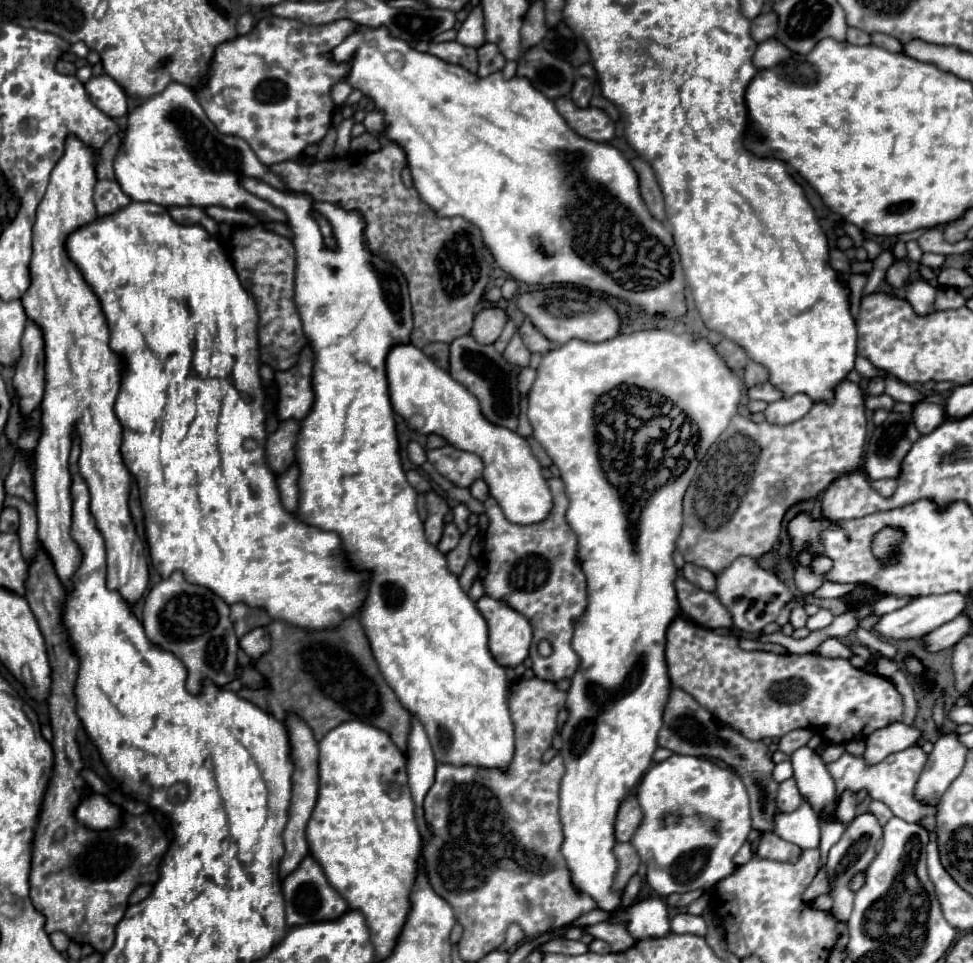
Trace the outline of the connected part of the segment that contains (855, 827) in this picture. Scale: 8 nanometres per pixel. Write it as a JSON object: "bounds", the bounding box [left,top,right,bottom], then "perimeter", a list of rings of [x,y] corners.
{"bounds":[827,812,883,922],"perimeter":[[[865,812],[865,814],[855,816],[855,820],[847,824],[847,830],[845,830],[843,838],[829,850],[829,858],[827,858],[827,872],[829,872],[829,878],[831,878],[831,892],[829,894],[833,898],[833,914],[841,922],[847,922],[849,914],[853,910],[853,896],[855,894],[847,888],[847,882],[855,872],[865,870],[873,862],[873,858],[877,854],[875,846],[881,840],[881,836],[883,836],[883,826],[875,818],[875,814]]]}

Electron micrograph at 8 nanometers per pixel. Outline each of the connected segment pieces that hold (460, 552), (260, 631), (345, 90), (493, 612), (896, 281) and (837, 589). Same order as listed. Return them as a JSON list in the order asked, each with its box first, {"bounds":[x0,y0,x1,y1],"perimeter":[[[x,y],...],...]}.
[{"bounds":[445,536,469,576],"perimeter":[[[469,536],[463,538],[463,540],[459,542],[459,546],[453,548],[451,552],[447,552],[445,556],[447,556],[449,570],[451,570],[455,576],[459,576],[459,574],[463,572],[465,564],[467,564],[467,560],[469,560]]]},{"bounds":[239,628,269,660],"perimeter":[[[253,628],[251,632],[247,632],[239,640],[239,646],[243,648],[243,652],[247,656],[257,660],[261,654],[265,654],[269,650],[269,634],[267,634],[265,628]]]},{"bounds":[331,80,351,106],"perimeter":[[[341,80],[341,82],[337,82],[335,86],[333,86],[333,90],[331,90],[331,98],[333,98],[333,102],[337,104],[337,106],[341,106],[347,98],[349,98],[349,94],[351,94],[351,84],[349,82],[345,82],[345,80]]]},{"bounds":[477,596,529,666],"perimeter":[[[483,596],[477,600],[479,612],[491,626],[491,654],[501,666],[517,666],[529,654],[529,620],[501,600]]]},{"bounds":[885,260,909,288],"perimeter":[[[901,260],[901,262],[891,264],[889,270],[887,270],[885,280],[887,280],[887,284],[889,284],[891,288],[901,288],[901,286],[905,286],[905,284],[909,282],[909,266],[907,266],[907,262]]]},{"bounds":[815,582,859,598],"perimeter":[[[825,582],[825,584],[815,592],[815,596],[819,596],[819,598],[841,598],[841,596],[853,592],[857,586],[859,586],[859,584],[855,584],[855,582],[851,582],[851,584]]]}]

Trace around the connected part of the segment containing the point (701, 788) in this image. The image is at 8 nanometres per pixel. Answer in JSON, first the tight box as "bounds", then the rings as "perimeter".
{"bounds":[631,754,751,896],"perimeter":[[[673,754],[653,764],[637,786],[643,822],[631,844],[647,868],[647,882],[657,896],[709,890],[735,870],[733,856],[751,830],[749,798],[731,770],[697,756]]]}

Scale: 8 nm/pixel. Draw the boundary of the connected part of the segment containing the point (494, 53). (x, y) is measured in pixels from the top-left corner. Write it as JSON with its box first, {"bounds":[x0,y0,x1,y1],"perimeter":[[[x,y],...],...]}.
{"bounds":[477,42,505,78],"perimeter":[[[485,42],[477,48],[477,56],[479,56],[479,70],[477,74],[481,78],[493,74],[493,72],[501,72],[505,66],[505,56],[499,52],[499,48],[493,42]]]}

